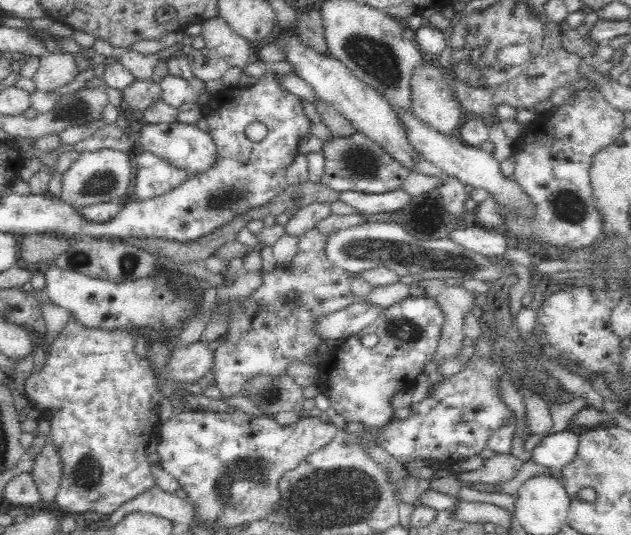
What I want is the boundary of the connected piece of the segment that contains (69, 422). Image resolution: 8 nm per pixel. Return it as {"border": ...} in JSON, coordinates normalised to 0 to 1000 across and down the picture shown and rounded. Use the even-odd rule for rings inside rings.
{"border":[[[109,581],[103,611],[87,626],[84,639],[65,643],[74,664],[68,688],[59,695],[54,686],[40,712],[41,746],[62,768],[62,781],[81,787],[78,824],[97,856],[98,888],[84,946],[94,946],[113,963],[144,955],[168,964],[195,940],[249,908],[230,836],[254,793],[257,736],[238,679],[217,664],[214,643],[204,619],[187,611],[132,611]]]}

